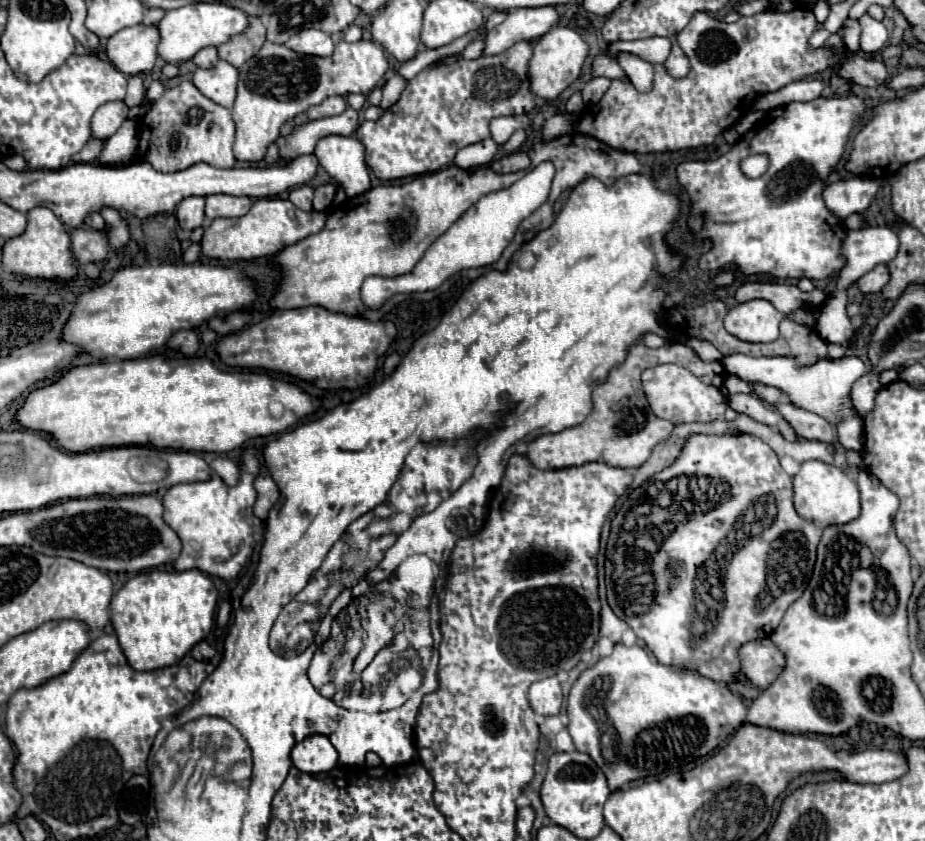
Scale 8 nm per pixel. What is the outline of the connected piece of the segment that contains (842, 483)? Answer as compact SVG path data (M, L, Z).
M808 460L794 476L794 508L802 518L824 528L848 524L860 516L860 492L856 482L852 482L844 470L818 460Z

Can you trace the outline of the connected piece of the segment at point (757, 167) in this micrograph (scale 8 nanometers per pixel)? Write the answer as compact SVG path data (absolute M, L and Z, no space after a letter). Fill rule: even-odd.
M748 156L740 162L740 168L748 178L758 178L760 174L766 172L768 158L766 156Z

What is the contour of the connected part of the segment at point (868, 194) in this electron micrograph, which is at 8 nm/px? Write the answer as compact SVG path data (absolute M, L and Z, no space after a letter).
M852 176L826 186L824 202L838 218L846 218L854 212L864 212L882 188L882 180L868 176Z

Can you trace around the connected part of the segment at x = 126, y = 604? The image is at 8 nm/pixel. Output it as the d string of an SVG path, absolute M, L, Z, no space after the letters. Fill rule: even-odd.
M198 570L140 572L112 598L112 626L134 670L156 670L178 664L194 644L206 638L214 626L218 590L208 574Z

